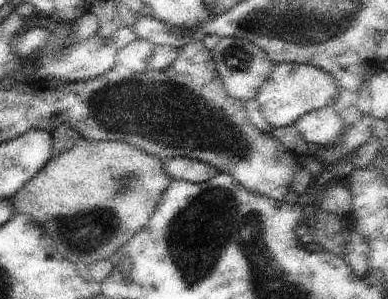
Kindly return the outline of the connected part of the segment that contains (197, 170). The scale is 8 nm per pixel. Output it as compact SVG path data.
M182 156L163 161L163 171L167 171L167 175L171 179L189 181L197 184L210 181L217 173L220 173L215 167L211 167L211 165L203 163L203 161Z

